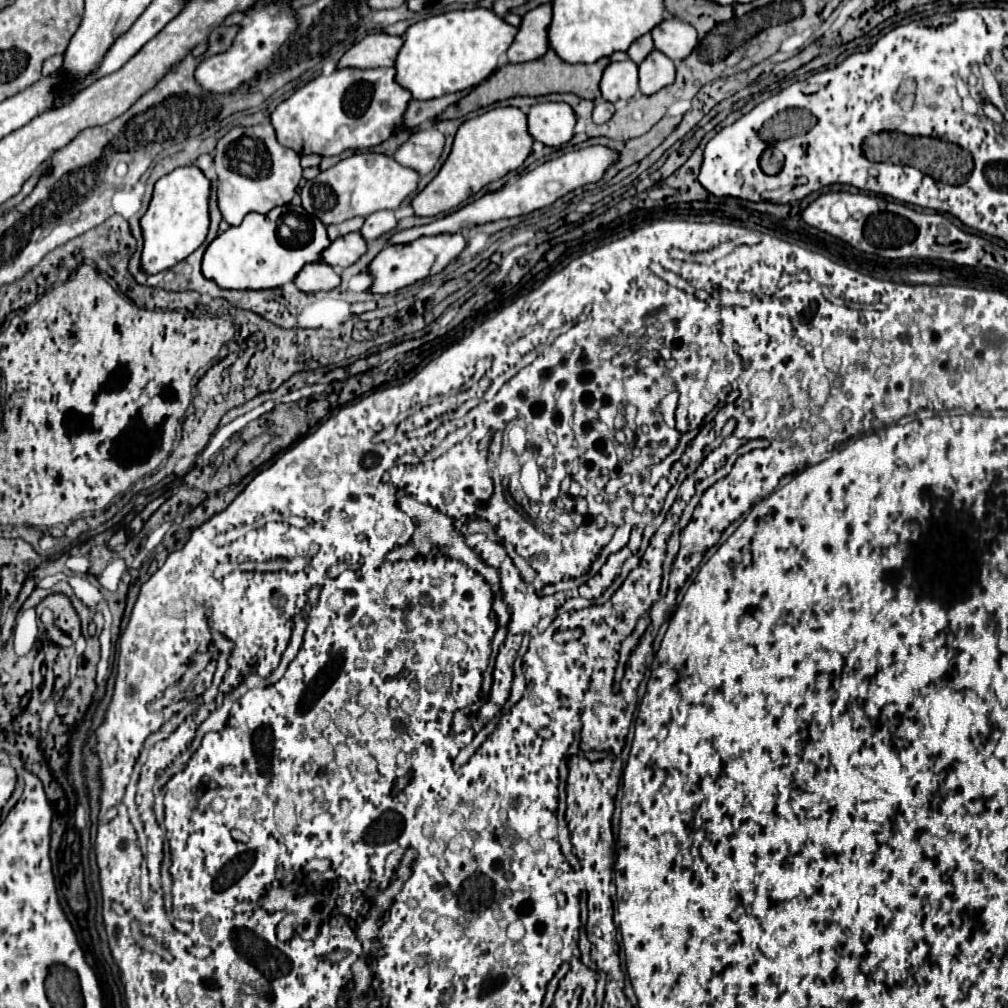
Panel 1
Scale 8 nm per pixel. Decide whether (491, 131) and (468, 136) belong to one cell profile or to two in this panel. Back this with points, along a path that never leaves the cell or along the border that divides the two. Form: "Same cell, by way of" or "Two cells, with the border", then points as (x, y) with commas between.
Same cell, by way of (480, 133)

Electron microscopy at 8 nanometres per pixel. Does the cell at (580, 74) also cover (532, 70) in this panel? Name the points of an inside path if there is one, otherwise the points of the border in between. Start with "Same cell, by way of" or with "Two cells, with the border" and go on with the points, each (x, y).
Same cell, by way of (557, 79)

